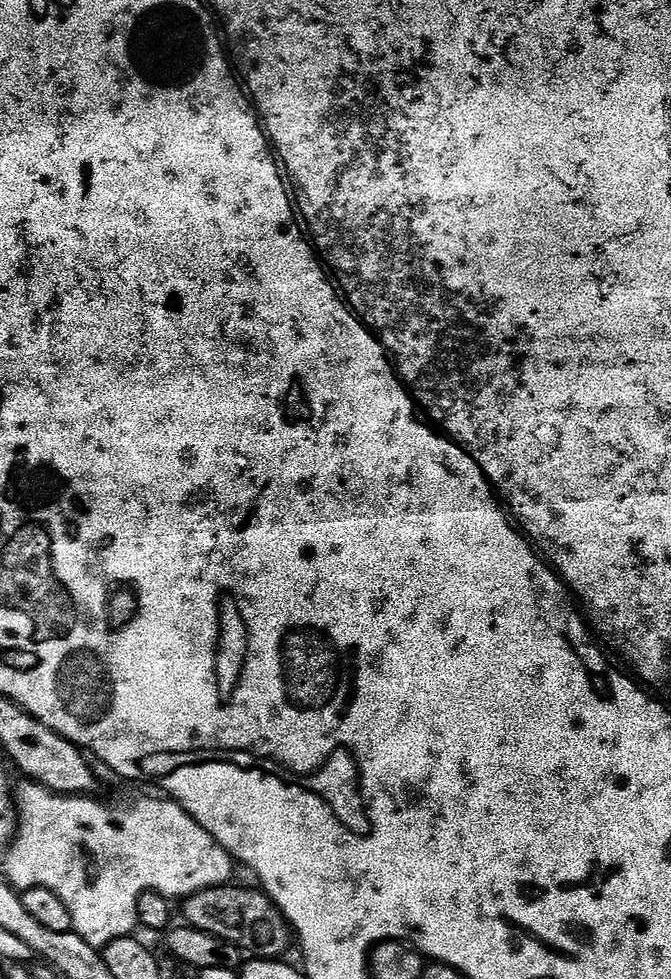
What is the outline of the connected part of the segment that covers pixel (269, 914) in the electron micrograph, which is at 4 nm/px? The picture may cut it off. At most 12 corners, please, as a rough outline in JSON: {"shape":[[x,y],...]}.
{"shape":[[259,887],[183,897],[183,923],[262,960],[290,925]]}

